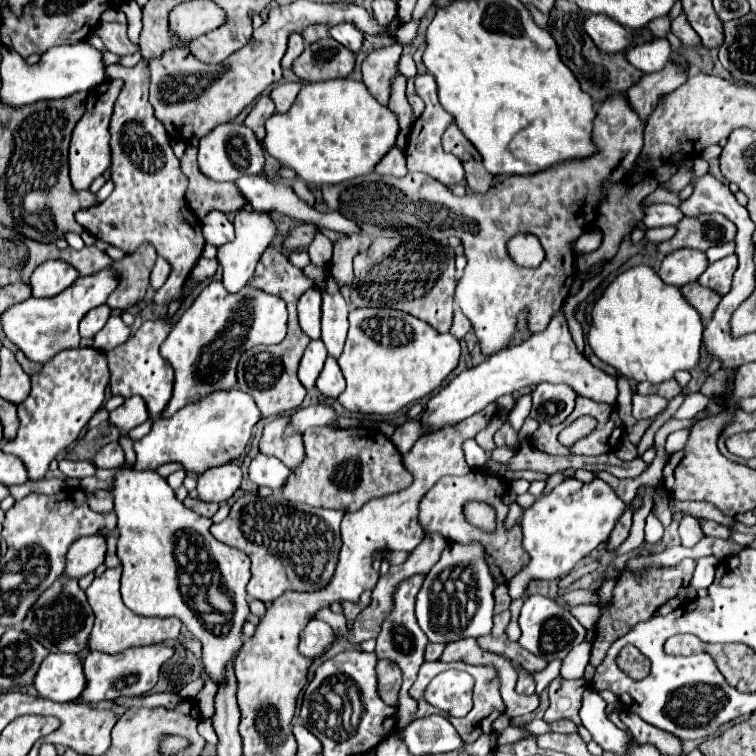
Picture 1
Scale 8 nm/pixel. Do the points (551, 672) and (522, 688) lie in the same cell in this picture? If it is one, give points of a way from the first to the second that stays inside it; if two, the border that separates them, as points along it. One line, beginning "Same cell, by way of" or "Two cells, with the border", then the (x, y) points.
Two cells, with the border (529, 671), (530, 675), (533, 677), (534, 683), (536, 683), (536, 692)

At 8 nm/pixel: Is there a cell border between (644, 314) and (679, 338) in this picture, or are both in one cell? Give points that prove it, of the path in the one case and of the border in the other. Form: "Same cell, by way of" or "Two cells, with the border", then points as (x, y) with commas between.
Same cell, by way of (672, 330)

